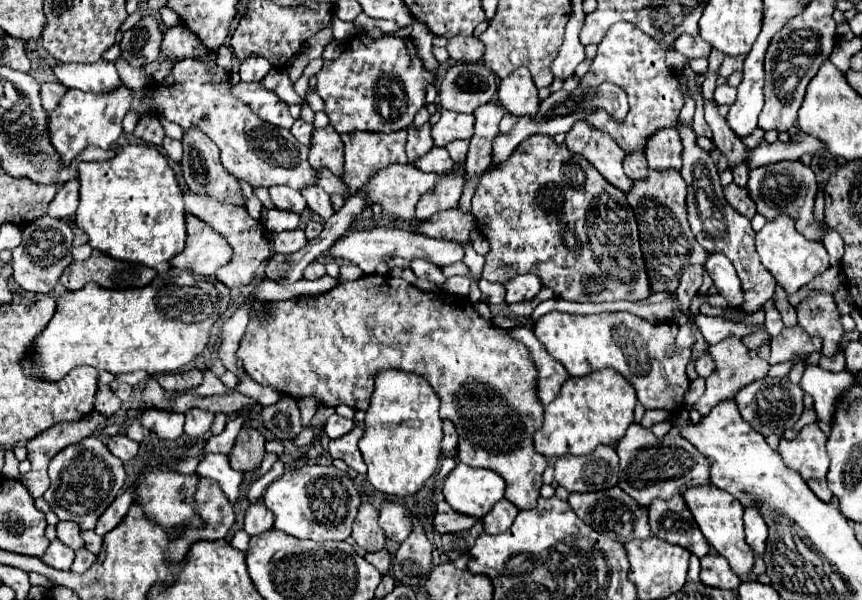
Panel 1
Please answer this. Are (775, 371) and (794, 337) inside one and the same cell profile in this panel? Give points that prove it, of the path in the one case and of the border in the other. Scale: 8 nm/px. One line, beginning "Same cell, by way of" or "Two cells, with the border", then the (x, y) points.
Two cells, with the border (769, 366), (792, 361), (794, 357), (805, 358)

